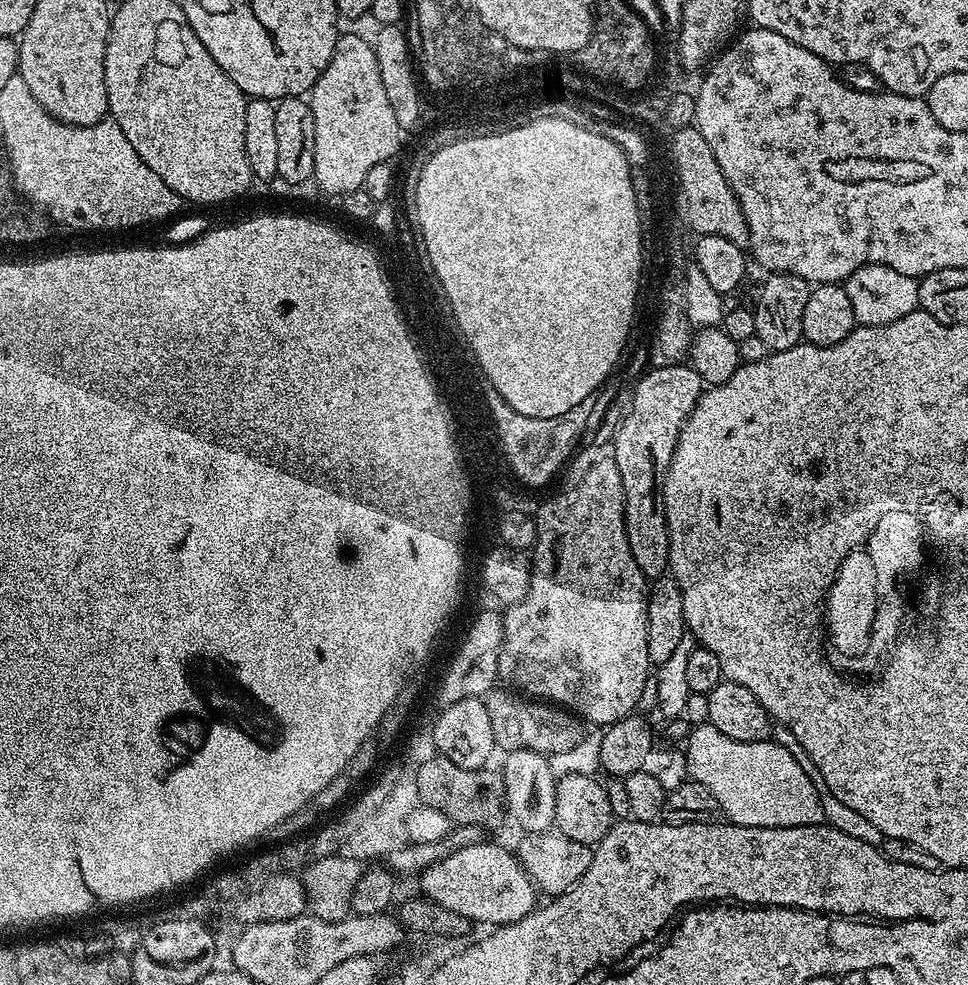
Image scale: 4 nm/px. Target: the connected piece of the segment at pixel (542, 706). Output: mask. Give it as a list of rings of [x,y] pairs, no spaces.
[[[507,686],[492,688],[482,699],[493,727],[495,744],[503,753],[530,749],[549,756],[569,751],[584,737],[583,721],[575,713],[551,702],[528,697]]]

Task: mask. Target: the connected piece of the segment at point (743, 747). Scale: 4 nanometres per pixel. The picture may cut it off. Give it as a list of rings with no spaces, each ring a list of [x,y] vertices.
[[[701,722],[691,732],[692,729],[686,736],[689,777],[706,786],[706,790],[710,790],[714,798],[718,798],[721,813],[731,823],[751,828],[789,828],[825,823],[822,802],[815,782],[805,770],[802,770],[802,766],[785,746],[776,744],[771,738],[758,742],[735,741],[707,722]]]

